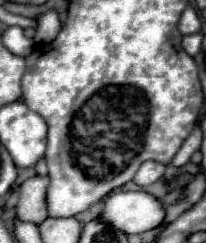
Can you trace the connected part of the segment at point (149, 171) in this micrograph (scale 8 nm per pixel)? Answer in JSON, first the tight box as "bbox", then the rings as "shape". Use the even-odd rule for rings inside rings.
{"bbox":[132,161,166,187],"shape":[[[146,161],[146,163],[142,163],[142,165],[140,165],[140,169],[136,171],[136,175],[134,175],[134,179],[132,179],[132,181],[134,181],[136,185],[140,185],[140,187],[152,185],[152,183],[156,183],[158,179],[162,179],[164,169],[166,169],[166,165],[162,165],[162,163]]]}

